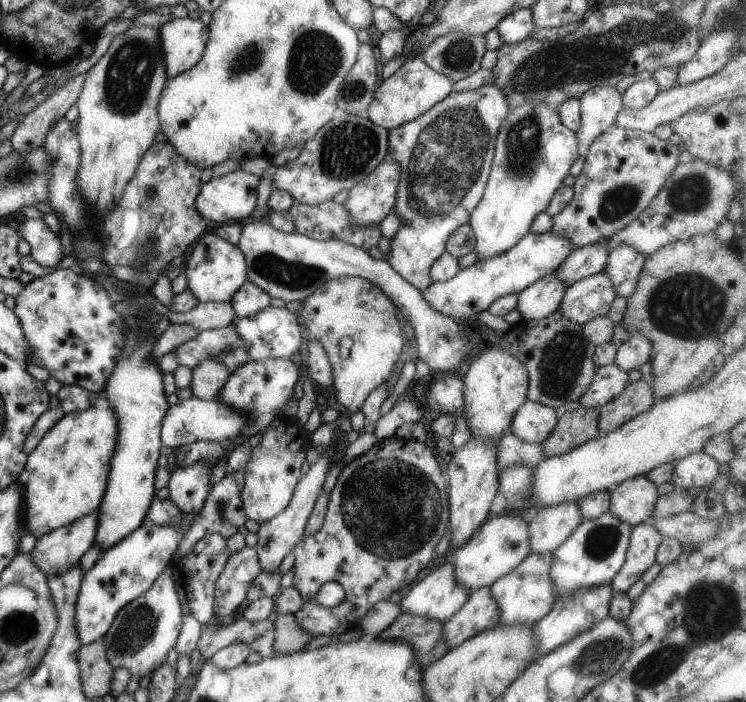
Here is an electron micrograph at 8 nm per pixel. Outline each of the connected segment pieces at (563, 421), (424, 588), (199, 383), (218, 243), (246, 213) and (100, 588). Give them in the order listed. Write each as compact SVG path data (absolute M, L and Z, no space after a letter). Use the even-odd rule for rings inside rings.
M582 406L576 411L561 411L556 428L541 444L546 457L570 452L588 440L599 437L599 414L599 408Z
M448 561L412 586L400 600L400 610L443 625L464 606L470 593L468 588L462 588L456 582L454 564Z
M208 356L204 362L192 368L192 389L193 396L204 400L218 399L220 388L228 380L231 372L218 360Z
M212 229L200 236L193 247L190 258L186 258L182 266L188 279L187 288L200 302L230 302L236 290L248 279L245 254L238 245L226 242Z
M238 167L234 172L214 177L203 184L194 202L195 210L209 220L213 227L230 222L244 223L251 218L252 212L258 207L258 185L260 177Z
M183 512L180 520L174 522L174 526L172 524L158 526L143 522L124 540L102 551L96 564L93 564L88 572L83 573L76 599L74 618L82 645L102 638L108 632L120 609L153 586L154 580L164 572L164 567L168 566L177 551L177 546L183 540L188 528L192 526L196 514L197 512Z

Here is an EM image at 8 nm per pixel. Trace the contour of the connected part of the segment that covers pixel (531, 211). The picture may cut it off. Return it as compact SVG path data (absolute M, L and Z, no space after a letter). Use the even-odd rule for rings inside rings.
M525 102L508 113L498 131L482 200L471 210L468 220L476 234L477 260L508 252L529 233L532 221L547 208L577 158L576 133L562 124L558 111L552 106Z

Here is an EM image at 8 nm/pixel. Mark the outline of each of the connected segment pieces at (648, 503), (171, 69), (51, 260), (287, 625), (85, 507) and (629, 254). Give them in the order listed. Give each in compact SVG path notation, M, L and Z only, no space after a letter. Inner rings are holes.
M640 475L611 489L608 511L618 520L635 527L650 518L658 497L658 486L645 475Z
M174 18L158 28L166 76L174 78L196 66L208 44L210 31L202 20Z
M24 218L19 235L31 246L31 255L43 268L55 268L64 258L60 236L40 218Z
M277 614L273 623L276 631L273 647L278 655L297 653L313 639L312 634L302 632L294 615Z
M105 403L96 404L88 410L65 414L30 452L27 458L24 476L24 520L29 534L36 539L47 535L58 527L68 526L75 520L94 512L99 508L110 472L110 460L116 452L118 424L116 412Z
M620 244L618 248L609 252L604 274L610 276L617 296L623 296L626 299L632 296L636 290L639 274L642 272L646 257L628 244Z

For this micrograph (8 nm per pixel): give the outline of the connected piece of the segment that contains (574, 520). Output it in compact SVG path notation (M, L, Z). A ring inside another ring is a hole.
M579 502L538 508L528 517L532 553L553 552L583 521Z

